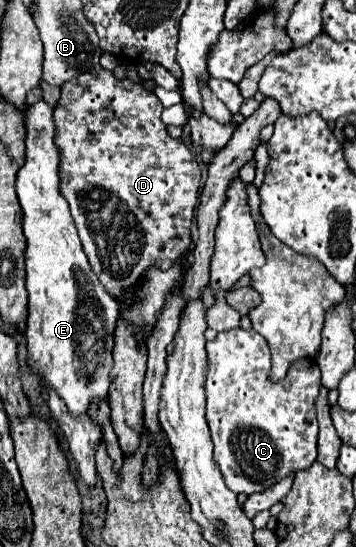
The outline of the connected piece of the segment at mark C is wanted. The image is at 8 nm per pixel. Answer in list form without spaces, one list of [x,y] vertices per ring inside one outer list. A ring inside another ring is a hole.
[[[242,327],[218,333],[214,341],[206,343],[208,365],[204,379],[206,393],[206,421],[210,425],[214,443],[214,463],[220,467],[230,491],[252,495],[266,491],[280,479],[308,469],[318,457],[318,417],[316,399],[320,395],[320,369],[312,359],[292,363],[288,375],[280,383],[268,381],[268,343],[256,333]]]

